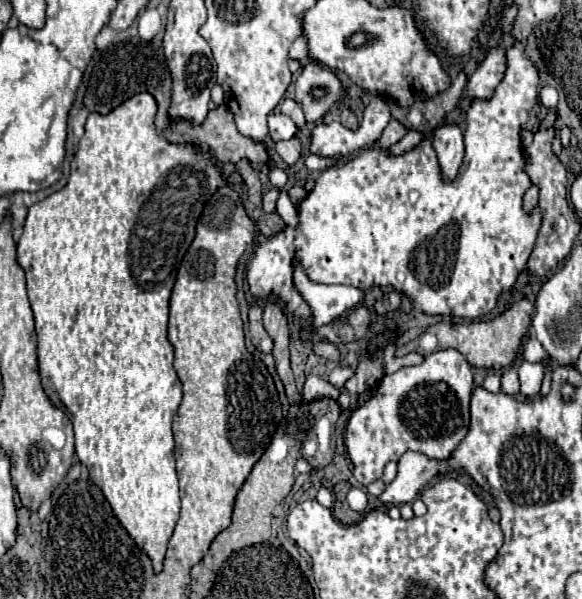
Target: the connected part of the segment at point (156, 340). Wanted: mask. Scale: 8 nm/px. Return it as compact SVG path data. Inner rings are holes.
M140 92L140 94L134 94L132 98L128 98L128 102L122 102L120 106L116 106L116 110L112 110L112 112L108 112L106 116L102 116L102 114L90 114L88 116L88 120L86 120L86 132L84 132L84 136L80 138L80 146L78 146L78 152L76 152L76 156L74 156L74 162L72 162L72 174L70 174L70 178L68 178L68 184L62 188L62 190L58 190L58 192L54 192L52 196L48 196L48 198L44 198L42 202L36 202L34 206L30 206L28 208L28 216L26 216L26 222L24 222L24 232L22 232L22 236L20 236L20 240L18 240L18 264L24 268L24 272L26 272L26 284L28 284L28 298L30 298L30 304L32 304L32 312L34 312L34 320L36 320L36 336L38 336L38 360L40 360L40 376L42 376L42 384L44 384L44 390L46 390L46 394L58 404L58 406L62 406L66 412L68 412L68 416L70 416L70 420L72 420L72 426L74 426L74 436L76 436L76 456L80 458L80 462L82 464L86 464L88 466L88 470L90 470L90 480L104 492L104 496L106 496L106 500L110 502L110 506L112 506L112 510L114 510L114 514L116 514L116 518L120 520L120 524L128 530L128 534L134 538L134 542L140 546L140 550L144 552L144 554L148 554L150 556L150 560L152 560L152 564L154 564L154 572L160 572L162 570L162 562L164 562L164 554L166 554L166 546L168 546L168 540L170 540L170 536L172 536L172 532L174 532L174 526L176 526L176 520L178 520L178 514L180 514L180 492L178 492L178 478L176 478L176 460L174 460L174 436L172 436L172 418L174 418L174 414L176 414L176 410L178 410L178 406L180 406L180 402L182 402L182 384L180 384L180 380L178 380L178 376L176 376L176 372L174 372L174 366L172 366L172 362L174 362L174 346L170 344L170 340L168 340L168 310L170 310L170 292L172 292L172 286L174 286L174 282L176 282L176 274L178 274L178 264L180 264L180 260L178 260L178 256L182 254L186 254L186 250L188 250L188 246L192 244L192 238L194 238L194 234L196 234L196 222L198 222L198 218L200 218L200 214L202 214L202 210L204 210L204 204L212 198L212 194L222 186L222 182L224 182L224 176L222 176L222 170L220 170L220 162L218 162L218 158L212 154L212 148L208 148L208 146L180 146L180 144L176 144L176 142L170 142L170 140L166 140L164 136L160 136L158 132L156 132L156 126L154 126L154 116L156 116L156 100L152 98L152 94L148 94L148 92Z

